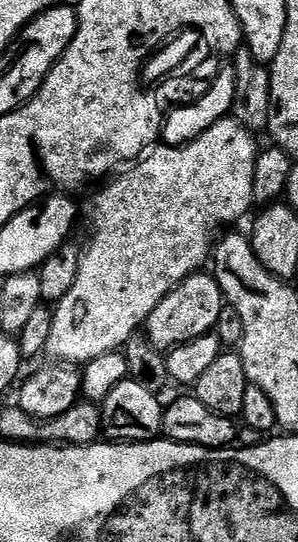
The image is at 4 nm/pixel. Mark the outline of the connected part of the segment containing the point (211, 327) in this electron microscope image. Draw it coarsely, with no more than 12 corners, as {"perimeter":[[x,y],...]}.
{"perimeter":[[208,272],[192,273],[151,311],[156,349],[214,332],[226,308]]}

